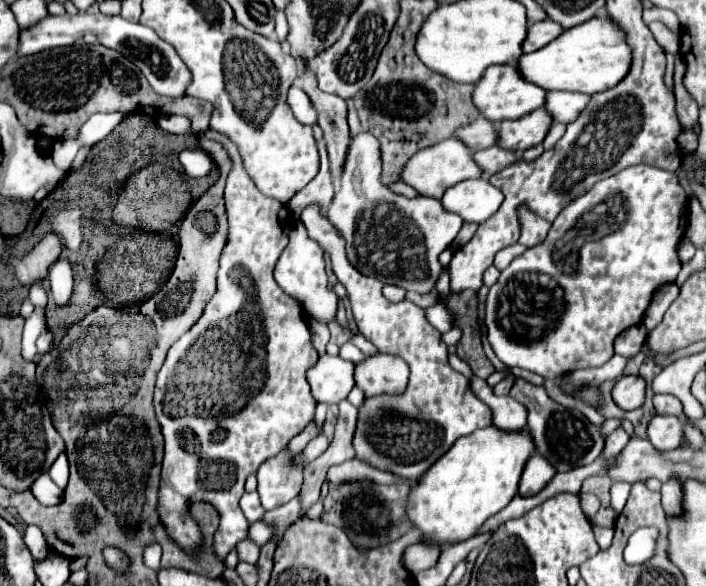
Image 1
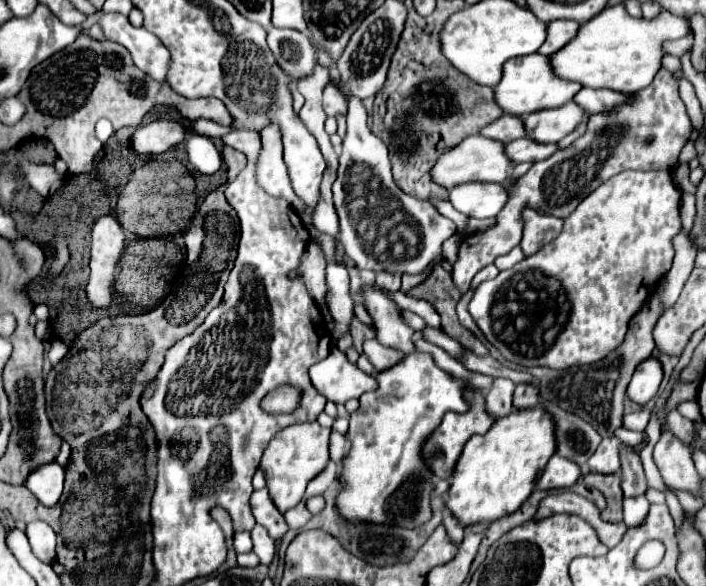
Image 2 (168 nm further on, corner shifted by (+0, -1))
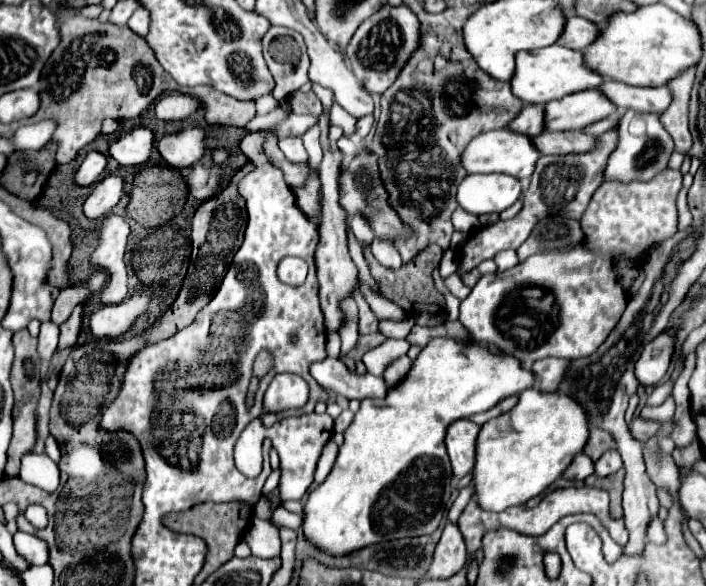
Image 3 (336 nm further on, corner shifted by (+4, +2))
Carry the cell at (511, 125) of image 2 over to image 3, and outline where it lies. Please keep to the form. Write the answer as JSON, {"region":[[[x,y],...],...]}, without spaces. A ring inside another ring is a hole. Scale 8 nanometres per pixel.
{"region":[[[525,105],[521,113],[507,125],[507,129],[529,137],[543,133],[543,105]]]}

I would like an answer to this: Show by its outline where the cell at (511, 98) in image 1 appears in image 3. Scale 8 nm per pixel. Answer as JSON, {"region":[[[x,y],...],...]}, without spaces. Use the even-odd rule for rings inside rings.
{"region":[[[561,45],[543,47],[541,51],[519,51],[515,59],[515,75],[509,81],[513,95],[517,95],[523,103],[531,105],[545,105],[549,99],[561,99],[569,93],[595,89],[599,83],[603,83],[603,77],[585,69],[583,55],[579,51],[565,49]]]}

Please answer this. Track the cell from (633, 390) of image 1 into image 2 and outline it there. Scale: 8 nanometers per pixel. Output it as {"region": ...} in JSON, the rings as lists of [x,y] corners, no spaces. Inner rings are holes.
{"region":[[[651,356],[637,366],[637,370],[633,374],[633,380],[627,388],[627,396],[633,402],[645,406],[657,394],[661,380],[663,380],[663,366],[657,358]]]}

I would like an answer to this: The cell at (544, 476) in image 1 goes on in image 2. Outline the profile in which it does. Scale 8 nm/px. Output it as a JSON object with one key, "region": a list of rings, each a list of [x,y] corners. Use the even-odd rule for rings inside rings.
{"region":[[[553,456],[549,466],[543,470],[537,480],[539,490],[555,490],[555,488],[571,488],[581,478],[581,466],[563,456]]]}

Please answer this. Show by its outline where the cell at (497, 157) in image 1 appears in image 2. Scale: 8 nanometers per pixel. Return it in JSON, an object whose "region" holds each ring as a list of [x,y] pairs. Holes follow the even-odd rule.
{"region":[[[521,138],[521,140],[513,140],[505,146],[505,152],[509,154],[509,158],[515,160],[515,164],[521,162],[539,162],[549,158],[553,152],[557,152],[559,146],[557,144],[541,144],[535,142],[531,138]]]}

